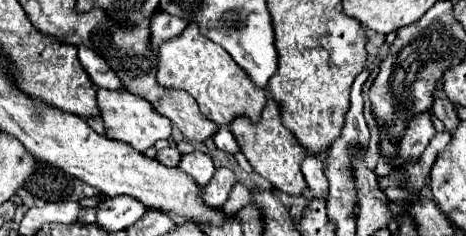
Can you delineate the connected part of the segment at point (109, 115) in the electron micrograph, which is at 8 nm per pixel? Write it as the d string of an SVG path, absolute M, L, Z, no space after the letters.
M97 90L97 104L101 108L101 118L105 122L105 134L107 138L121 140L131 144L135 150L145 152L149 146L153 146L157 140L167 140L171 136L171 120L161 116L151 104L147 104L145 98L131 94L129 90Z

